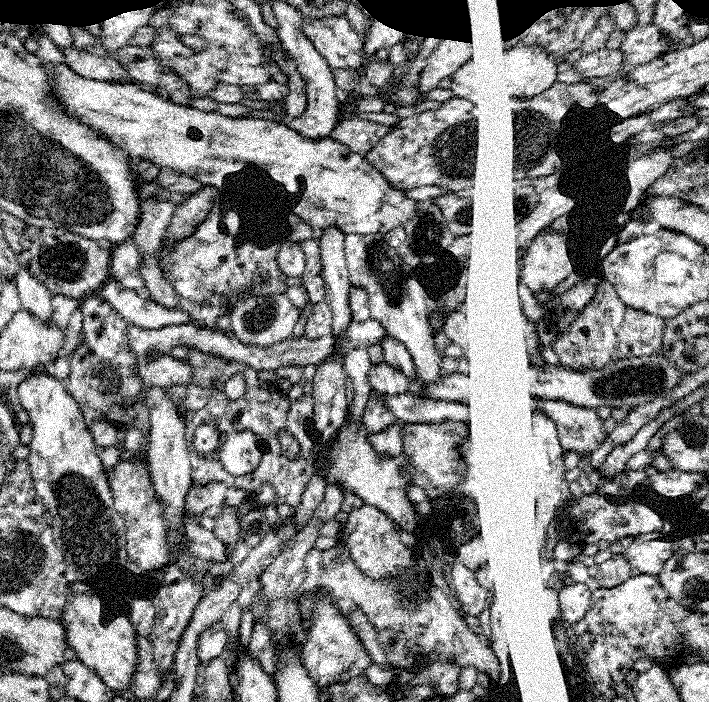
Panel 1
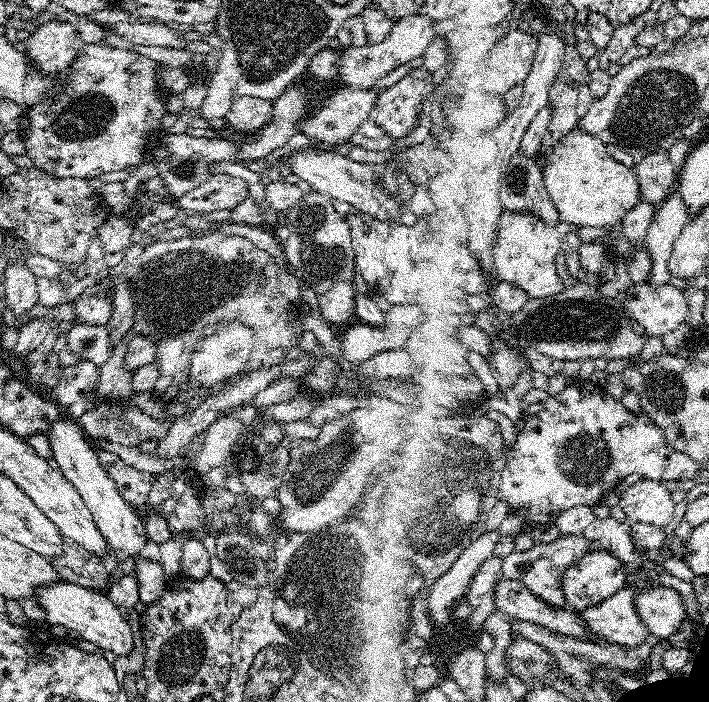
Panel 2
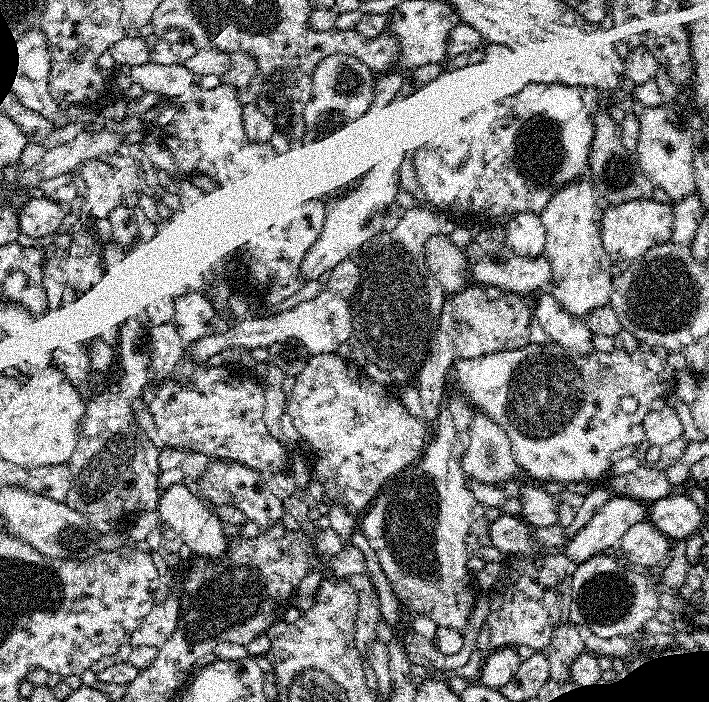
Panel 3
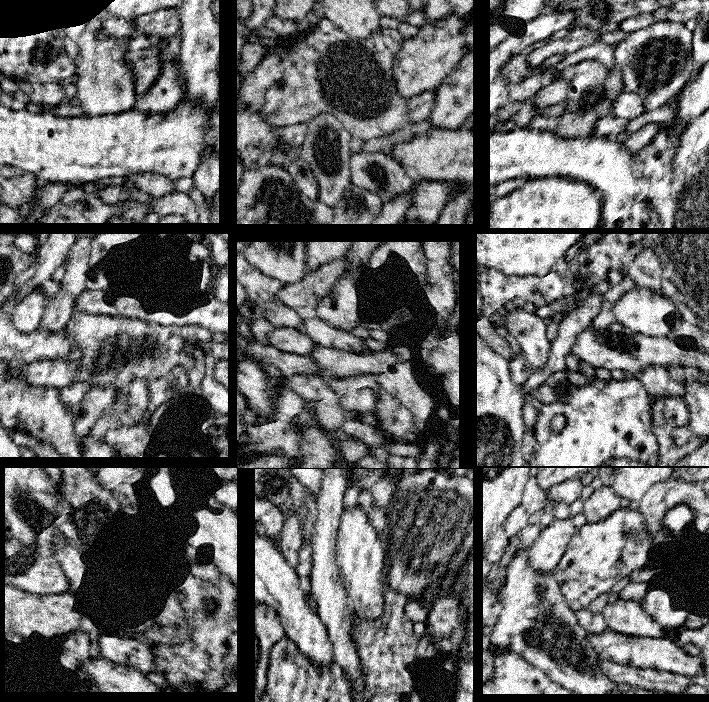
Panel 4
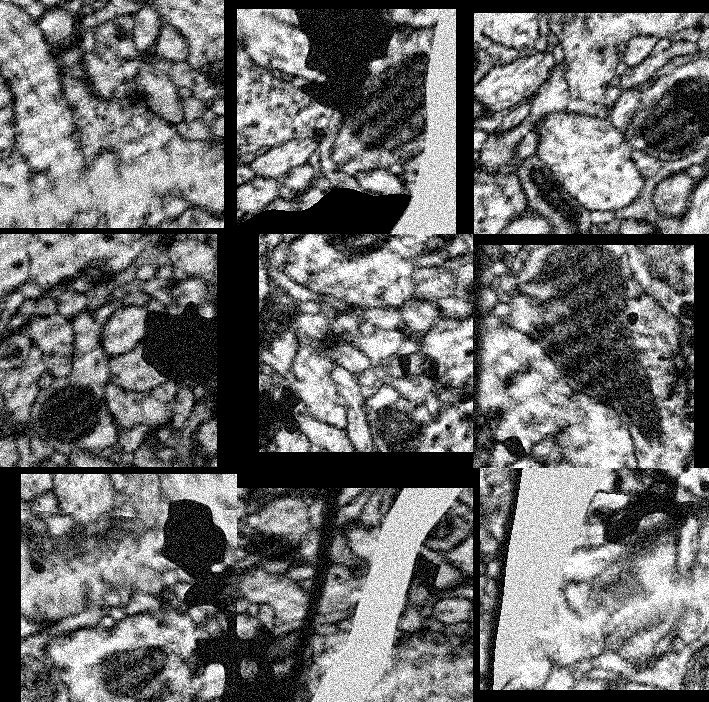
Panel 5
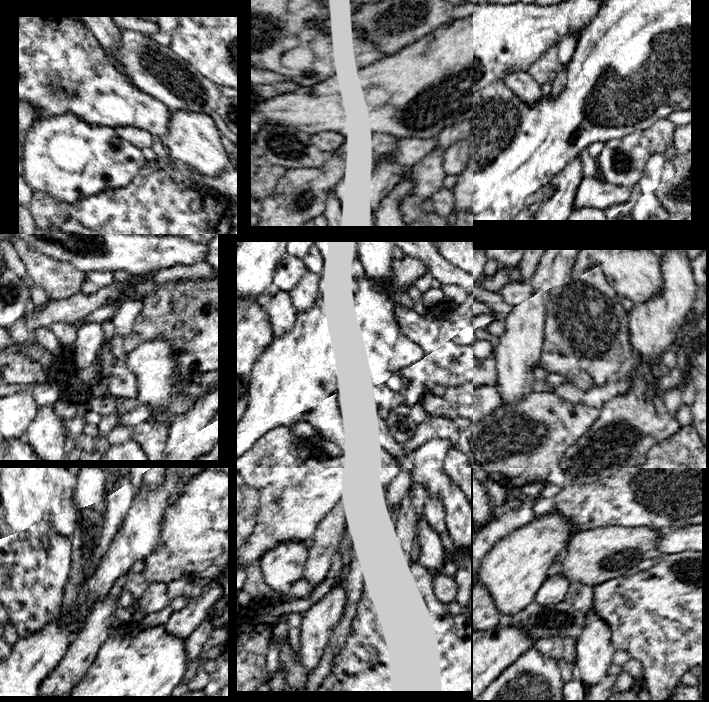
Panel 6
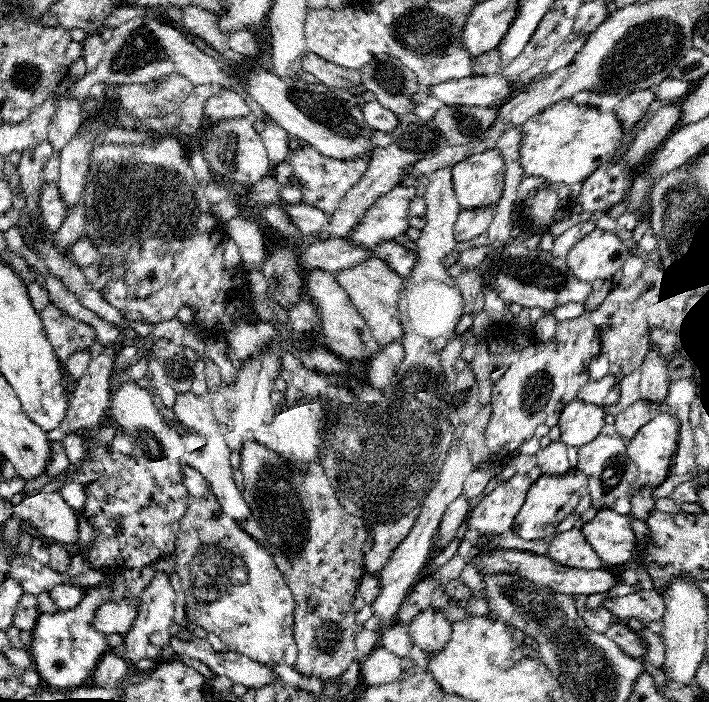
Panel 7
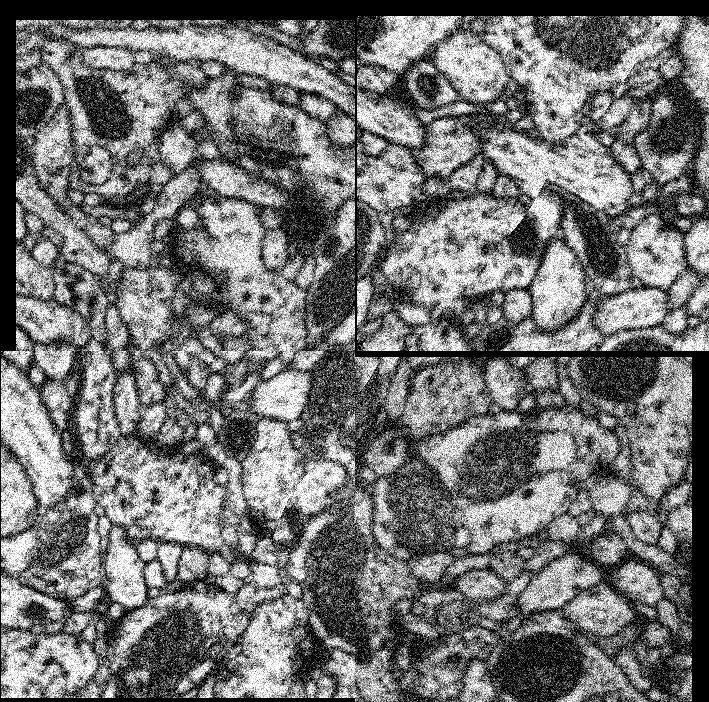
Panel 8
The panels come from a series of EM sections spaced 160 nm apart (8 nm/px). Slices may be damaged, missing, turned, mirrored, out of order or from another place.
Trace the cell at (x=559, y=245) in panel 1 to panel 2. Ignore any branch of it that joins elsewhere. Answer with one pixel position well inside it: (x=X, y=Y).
(x=525, y=252)

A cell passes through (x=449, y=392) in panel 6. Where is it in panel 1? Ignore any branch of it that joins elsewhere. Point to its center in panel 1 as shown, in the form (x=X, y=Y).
(x=199, y=498)

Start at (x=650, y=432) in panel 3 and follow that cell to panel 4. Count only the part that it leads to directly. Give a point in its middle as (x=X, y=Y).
(x=633, y=474)

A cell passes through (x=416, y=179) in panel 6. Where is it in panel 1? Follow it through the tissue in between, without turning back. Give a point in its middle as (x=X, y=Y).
(x=312, y=278)

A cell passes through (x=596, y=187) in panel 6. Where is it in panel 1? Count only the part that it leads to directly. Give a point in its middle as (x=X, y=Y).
(x=147, y=314)

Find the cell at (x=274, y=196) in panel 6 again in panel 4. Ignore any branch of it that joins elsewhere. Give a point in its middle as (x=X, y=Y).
(x=270, y=204)

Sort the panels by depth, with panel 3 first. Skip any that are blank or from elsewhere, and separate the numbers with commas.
3, 8, 5, 2, 7, 4, 1, 6

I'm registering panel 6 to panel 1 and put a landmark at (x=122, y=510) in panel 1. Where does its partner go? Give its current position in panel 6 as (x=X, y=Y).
(x=555, y=441)

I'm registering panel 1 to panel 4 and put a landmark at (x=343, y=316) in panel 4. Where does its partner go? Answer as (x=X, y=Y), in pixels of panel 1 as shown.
(x=431, y=347)

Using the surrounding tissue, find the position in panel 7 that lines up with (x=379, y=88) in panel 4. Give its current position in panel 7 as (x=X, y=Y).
(x=455, y=41)

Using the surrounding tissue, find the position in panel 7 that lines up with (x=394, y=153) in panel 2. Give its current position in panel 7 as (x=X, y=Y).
(x=338, y=86)

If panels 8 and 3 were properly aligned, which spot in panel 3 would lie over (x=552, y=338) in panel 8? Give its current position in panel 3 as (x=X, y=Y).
(x=567, y=254)

